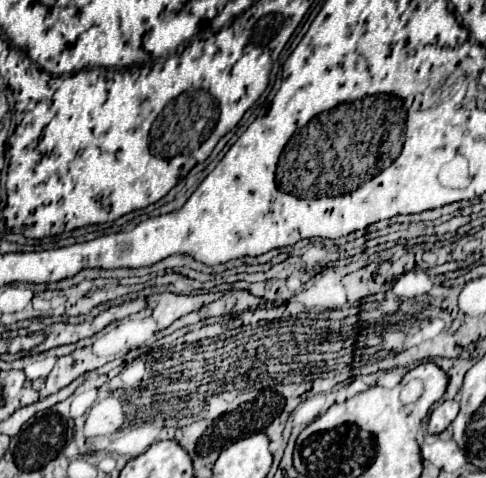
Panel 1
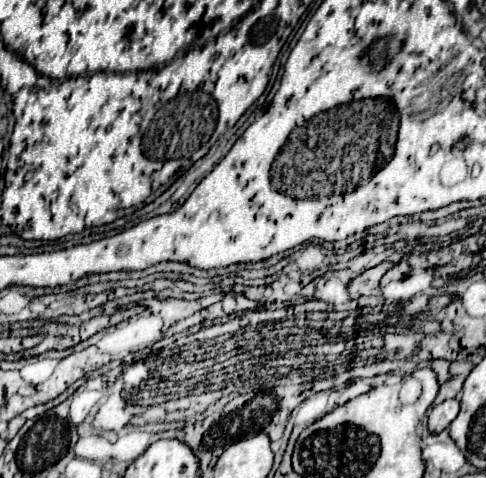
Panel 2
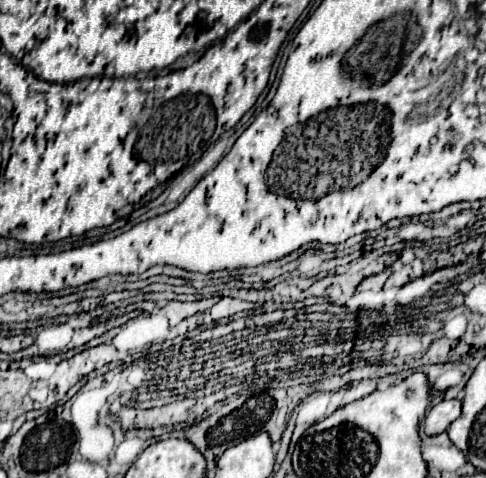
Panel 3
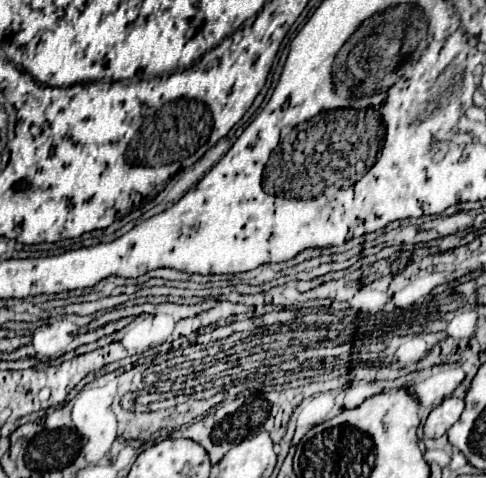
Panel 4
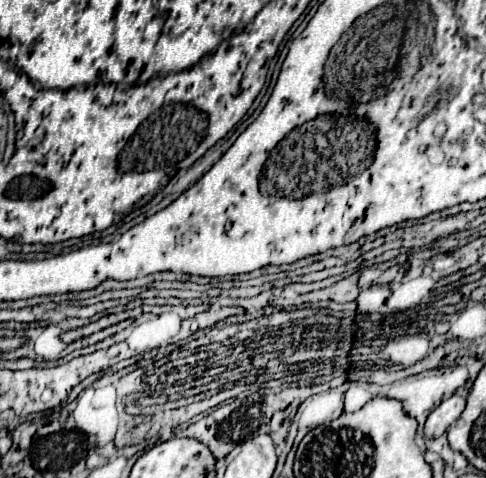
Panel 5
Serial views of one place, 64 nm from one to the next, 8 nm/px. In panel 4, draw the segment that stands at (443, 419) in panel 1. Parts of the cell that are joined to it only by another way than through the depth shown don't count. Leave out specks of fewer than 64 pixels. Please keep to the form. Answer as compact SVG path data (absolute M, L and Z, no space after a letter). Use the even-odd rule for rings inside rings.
M454 396L446 398L442 404L438 404L430 412L430 416L424 424L424 436L426 438L440 438L442 434L446 434L448 428L460 418L462 410L464 410L462 398L454 398Z

